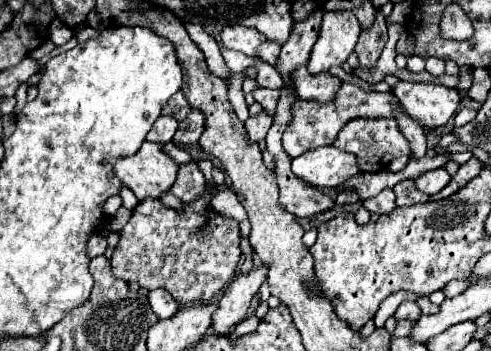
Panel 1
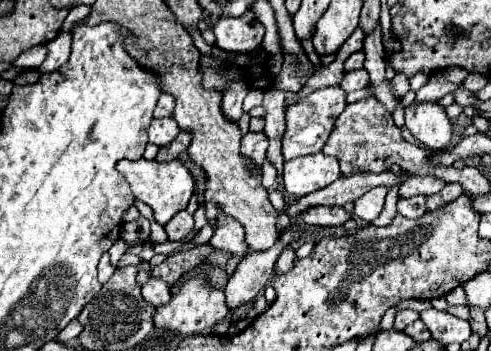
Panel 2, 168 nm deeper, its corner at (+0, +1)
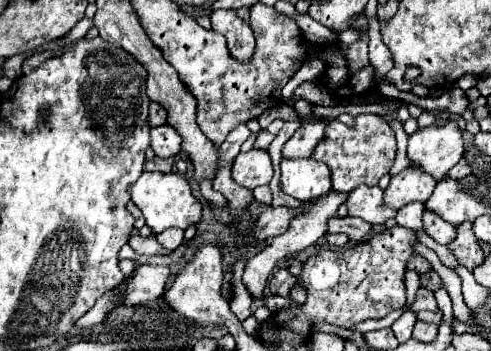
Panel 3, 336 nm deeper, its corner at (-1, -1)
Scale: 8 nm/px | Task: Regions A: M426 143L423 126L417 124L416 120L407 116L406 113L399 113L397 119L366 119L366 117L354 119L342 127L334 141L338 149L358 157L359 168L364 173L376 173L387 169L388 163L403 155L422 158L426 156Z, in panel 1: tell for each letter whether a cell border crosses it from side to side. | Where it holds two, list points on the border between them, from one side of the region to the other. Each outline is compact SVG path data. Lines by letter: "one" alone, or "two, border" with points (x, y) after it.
A: two, border (395, 119), (399, 130), (409, 144), (411, 155)

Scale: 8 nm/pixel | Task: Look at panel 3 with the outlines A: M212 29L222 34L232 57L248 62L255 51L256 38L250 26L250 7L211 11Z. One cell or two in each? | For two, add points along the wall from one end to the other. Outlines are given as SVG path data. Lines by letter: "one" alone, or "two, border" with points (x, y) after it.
A: one

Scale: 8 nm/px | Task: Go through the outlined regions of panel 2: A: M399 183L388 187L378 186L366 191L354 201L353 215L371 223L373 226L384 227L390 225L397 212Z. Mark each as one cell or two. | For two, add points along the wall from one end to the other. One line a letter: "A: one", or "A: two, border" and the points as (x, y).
A: two, border (387, 189), (382, 209), (371, 223)

